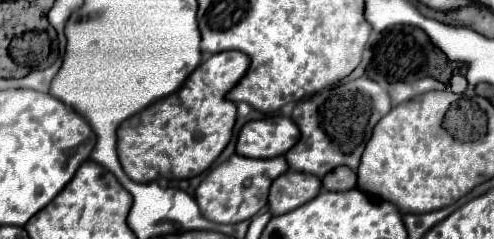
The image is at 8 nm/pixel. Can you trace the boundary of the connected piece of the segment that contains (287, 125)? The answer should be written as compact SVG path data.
M267 117L249 121L237 141L237 153L243 157L279 157L299 141L299 127L291 117Z

